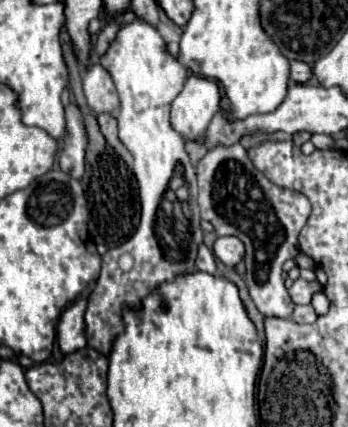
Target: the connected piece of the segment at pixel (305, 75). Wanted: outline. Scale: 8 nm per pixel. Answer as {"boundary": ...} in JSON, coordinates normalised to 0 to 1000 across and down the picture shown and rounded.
{"boundary":[[[839,141],[833,145],[833,183],[856,197],[874,197],[897,183],[897,159],[874,145],[856,145],[856,141]]]}

